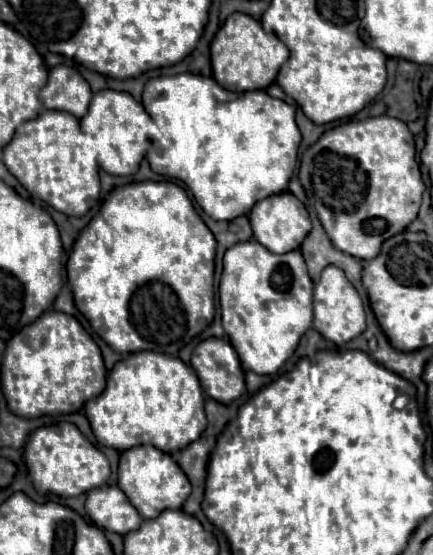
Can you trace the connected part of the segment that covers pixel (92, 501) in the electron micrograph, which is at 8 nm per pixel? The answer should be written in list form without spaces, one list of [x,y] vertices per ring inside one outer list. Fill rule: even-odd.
[[[104,485],[88,491],[86,513],[96,527],[120,535],[128,533],[128,529],[138,529],[142,523],[140,513],[118,485]]]

